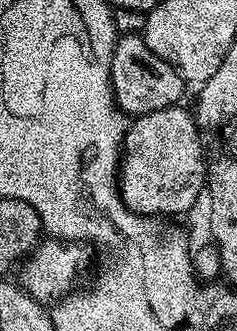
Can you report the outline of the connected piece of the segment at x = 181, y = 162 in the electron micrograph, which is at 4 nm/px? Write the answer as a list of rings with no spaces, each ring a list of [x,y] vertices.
[[[175,105],[156,109],[156,113],[144,113],[126,128],[120,160],[120,190],[127,207],[140,215],[182,215],[192,210],[207,190],[208,155],[202,152],[203,132],[193,110],[184,108]]]

